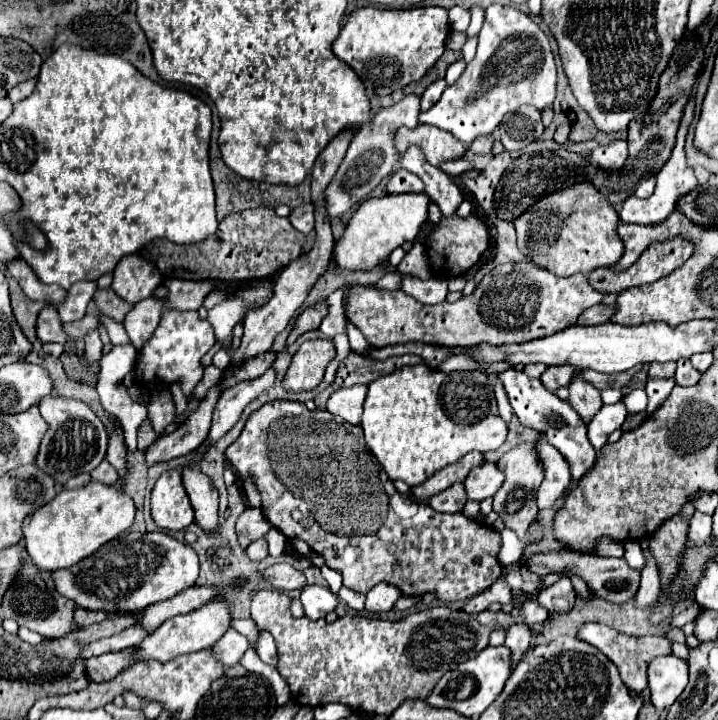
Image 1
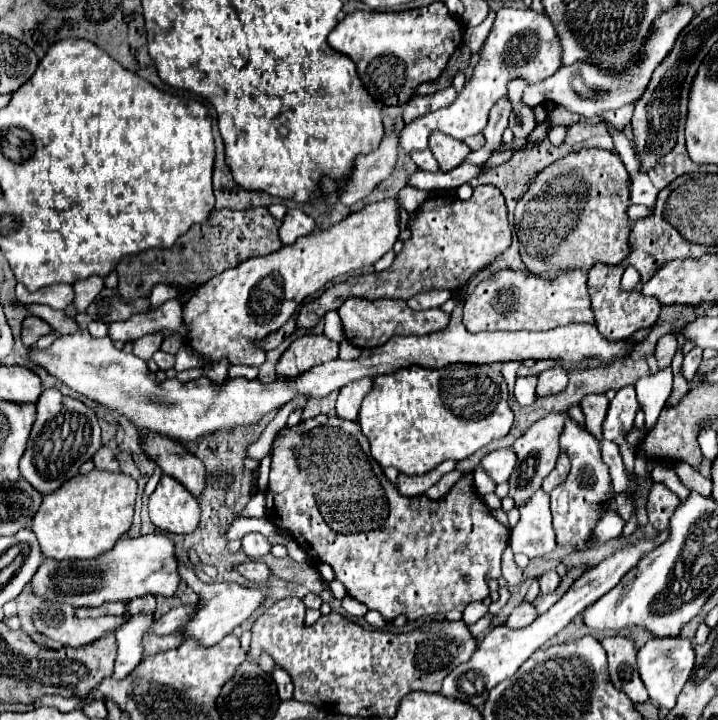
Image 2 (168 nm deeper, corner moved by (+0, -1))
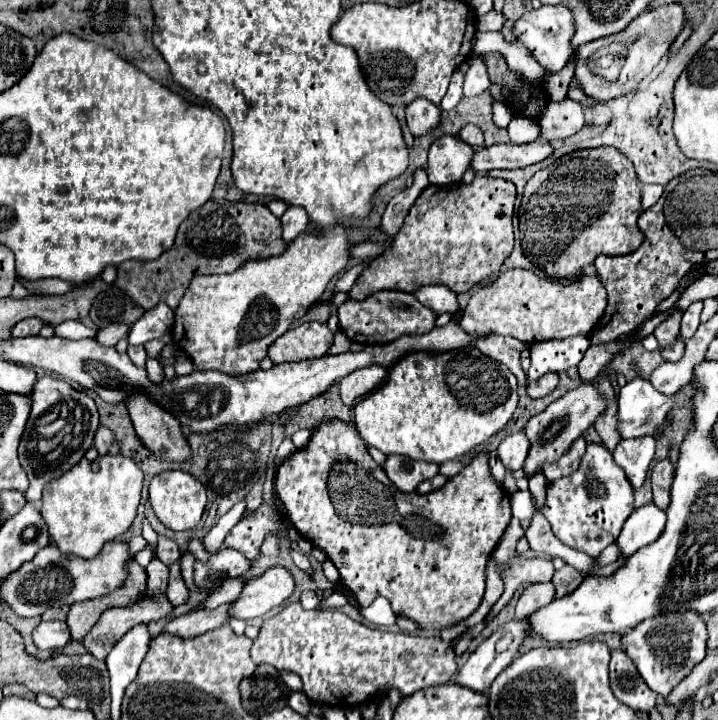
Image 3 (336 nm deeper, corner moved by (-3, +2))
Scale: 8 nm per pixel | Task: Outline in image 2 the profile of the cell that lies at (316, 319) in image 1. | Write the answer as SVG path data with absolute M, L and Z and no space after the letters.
M477 186L469 200L459 200L451 192L433 192L415 212L409 214L407 228L411 238L403 242L403 250L395 256L391 268L383 272L357 274L337 282L323 294L301 306L297 314L299 328L313 328L329 310L337 310L345 298L401 298L407 300L427 290L461 290L471 276L487 268L499 254L511 246L511 226L507 220L505 198L495 186Z

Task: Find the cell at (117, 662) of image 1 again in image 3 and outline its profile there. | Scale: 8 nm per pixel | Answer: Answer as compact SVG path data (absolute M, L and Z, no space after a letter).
M228 605L216 607L214 611L198 611L174 617L164 627L164 633L172 633L178 637L198 637L210 629L216 629L220 623L226 621L228 621Z

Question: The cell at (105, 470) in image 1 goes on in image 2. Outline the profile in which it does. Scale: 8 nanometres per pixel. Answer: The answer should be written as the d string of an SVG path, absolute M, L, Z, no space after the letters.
M101 446L97 450L97 454L93 456L93 462L95 462L95 468L99 468L99 470L109 470L109 472L119 470L119 462L107 446Z

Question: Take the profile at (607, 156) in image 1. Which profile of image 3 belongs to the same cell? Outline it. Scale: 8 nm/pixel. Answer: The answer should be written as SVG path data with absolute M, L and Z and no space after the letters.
M618 149L572 151L526 183L518 209L522 251L550 277L576 277L598 255L628 255L642 245L644 235L636 227L640 207L638 177Z

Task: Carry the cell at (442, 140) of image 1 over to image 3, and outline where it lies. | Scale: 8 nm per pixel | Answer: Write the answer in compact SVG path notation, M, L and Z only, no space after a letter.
M456 135L434 139L428 153L428 179L432 185L458 183L472 159L472 147Z

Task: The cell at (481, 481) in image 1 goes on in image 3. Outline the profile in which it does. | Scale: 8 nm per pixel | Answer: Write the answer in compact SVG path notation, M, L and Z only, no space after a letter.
M522 431L514 433L514 435L508 435L498 445L498 457L500 457L500 461L504 463L504 467L508 471L520 469L524 465L526 455L528 455L528 439L526 439L526 435Z

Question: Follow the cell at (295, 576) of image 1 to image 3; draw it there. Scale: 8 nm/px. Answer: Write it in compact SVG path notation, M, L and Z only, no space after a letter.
M220 549L216 555L210 557L208 563L196 561L194 563L194 581L198 587L218 587L226 579L242 577L250 571L250 561L234 549Z

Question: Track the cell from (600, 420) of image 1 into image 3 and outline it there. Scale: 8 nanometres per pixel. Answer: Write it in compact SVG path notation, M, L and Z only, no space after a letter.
M636 377L636 379L628 381L618 393L618 433L620 433L620 437L634 439L634 437L642 437L642 435L654 435L660 421L668 413L668 405L670 407L684 407L684 409L692 411L692 403L694 403L692 397L696 395L696 391L698 389L692 387L692 383L688 383L676 395L664 395L664 393L656 391L652 387L652 383L646 379Z

